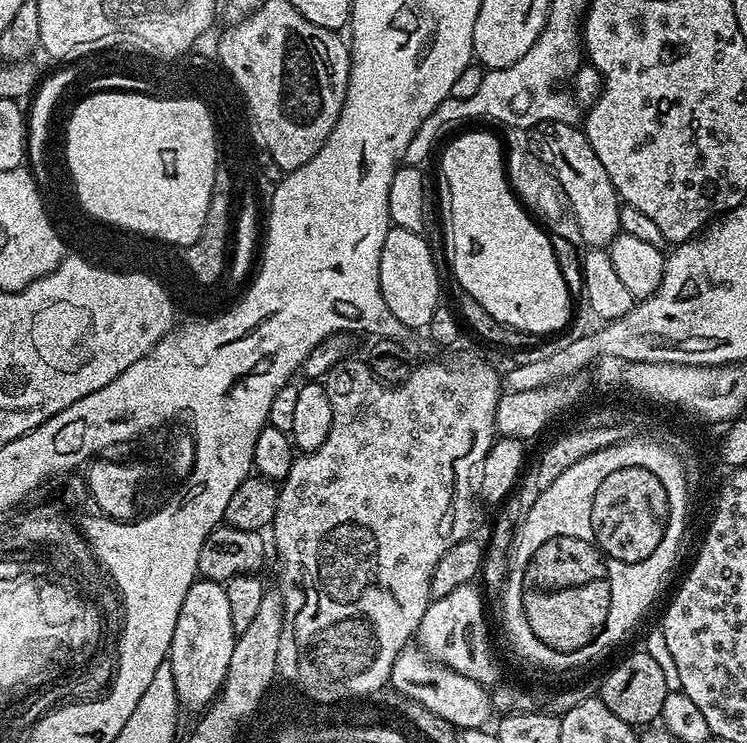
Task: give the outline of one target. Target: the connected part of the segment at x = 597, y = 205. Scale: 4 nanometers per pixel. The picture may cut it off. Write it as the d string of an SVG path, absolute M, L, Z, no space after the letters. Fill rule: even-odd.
M549 122L539 125L539 132L540 144L544 147L543 155L551 164L554 174L566 192L579 239L583 242L585 240L588 248L608 248L612 241L621 235L622 201L616 195L614 182L610 182L610 174L606 174L602 162L598 162L598 154L594 154L594 146L590 146L586 134L576 124Z

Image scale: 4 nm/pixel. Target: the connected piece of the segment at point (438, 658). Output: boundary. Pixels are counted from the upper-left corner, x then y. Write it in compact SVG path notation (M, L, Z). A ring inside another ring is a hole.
M471 583L464 584L447 596L438 597L429 603L426 614L422 614L418 644L435 663L479 684L495 686L502 679L502 673L492 657L492 644L488 641L484 600L480 597L479 590L474 587Z

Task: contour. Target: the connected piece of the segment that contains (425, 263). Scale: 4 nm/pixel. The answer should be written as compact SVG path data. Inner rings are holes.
M389 227L386 242L382 242L382 254L378 266L378 278L382 298L390 306L390 314L413 330L427 329L430 314L441 303L440 276L436 273L436 260L428 249L425 237L418 232Z

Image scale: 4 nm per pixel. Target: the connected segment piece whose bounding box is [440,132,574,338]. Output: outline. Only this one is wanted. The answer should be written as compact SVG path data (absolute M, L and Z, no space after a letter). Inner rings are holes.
M464 132L461 136L456 136L445 146L444 153L440 156L440 172L444 175L445 182L448 183L448 228L452 231L452 272L456 275L457 282L460 283L459 287L466 294L470 294L470 298L475 298L482 306L482 310L486 310L486 314L498 318L498 322L523 332L529 332L531 336L537 338L544 338L549 334L560 334L569 327L573 319L574 300L568 294L568 287L562 278L562 270L558 270L558 262L554 258L549 233L529 215L509 184L508 174L505 171L505 159L506 152L502 147L501 137L491 136L488 132Z

